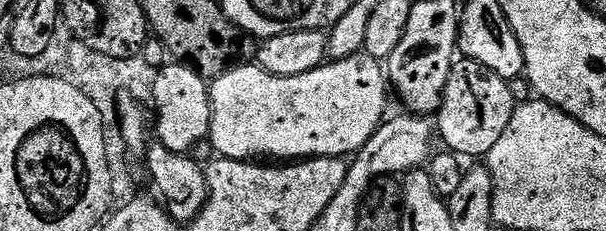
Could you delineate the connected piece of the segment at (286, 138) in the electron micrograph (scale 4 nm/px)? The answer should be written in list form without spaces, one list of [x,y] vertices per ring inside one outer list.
[[[299,30],[298,32],[288,32],[287,34],[279,34],[278,36],[267,36],[260,41],[259,47],[255,53],[255,63],[245,62],[238,66],[230,67],[222,76],[216,77],[212,81],[209,89],[209,97],[211,98],[211,126],[209,127],[209,140],[213,148],[217,151],[218,157],[226,160],[244,160],[252,161],[254,158],[265,158],[261,156],[274,156],[277,162],[300,162],[310,158],[319,156],[339,156],[342,158],[352,157],[360,148],[371,138],[371,134],[375,134],[375,130],[380,128],[386,119],[385,103],[388,102],[389,96],[391,100],[391,88],[387,83],[387,72],[383,67],[382,61],[371,58],[364,50],[357,52],[351,58],[343,58],[342,60],[333,60],[320,66],[329,56],[329,37],[321,30]]]

